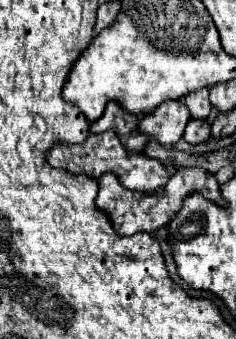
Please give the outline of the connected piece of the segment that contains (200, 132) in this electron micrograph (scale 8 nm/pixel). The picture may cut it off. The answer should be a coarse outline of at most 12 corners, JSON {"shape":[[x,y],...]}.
{"shape":[[189,120],[183,138],[189,144],[209,140],[207,120]]}

